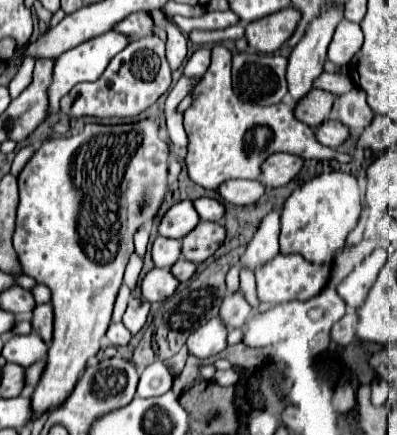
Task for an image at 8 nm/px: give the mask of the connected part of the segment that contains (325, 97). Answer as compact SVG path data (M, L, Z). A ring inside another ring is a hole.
M312 89L298 105L296 105L296 117L300 121L304 121L306 125L310 125L312 129L316 129L318 125L322 125L324 121L330 119L330 113L334 109L338 95L324 91L324 89Z

